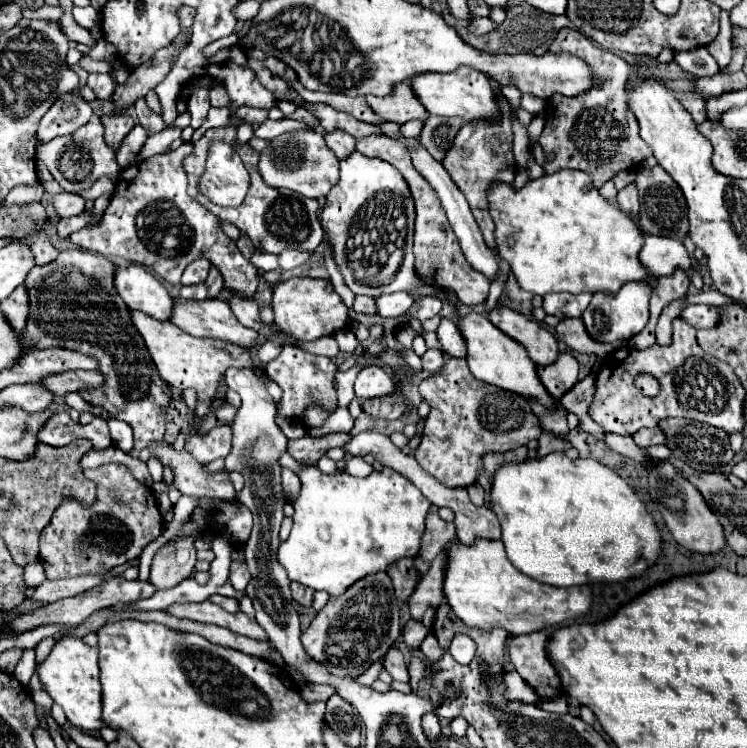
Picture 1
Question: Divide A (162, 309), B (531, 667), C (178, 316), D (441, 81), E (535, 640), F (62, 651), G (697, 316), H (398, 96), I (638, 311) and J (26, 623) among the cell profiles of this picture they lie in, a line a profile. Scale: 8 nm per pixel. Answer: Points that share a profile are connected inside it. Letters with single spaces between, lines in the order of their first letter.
A
B E
C
D
F
G
H
I
J

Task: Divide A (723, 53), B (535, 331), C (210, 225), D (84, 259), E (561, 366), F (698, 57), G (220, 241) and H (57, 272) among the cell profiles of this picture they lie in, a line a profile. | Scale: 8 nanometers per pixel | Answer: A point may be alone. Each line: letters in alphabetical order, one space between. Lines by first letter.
A
B
C G
D H
E
F

